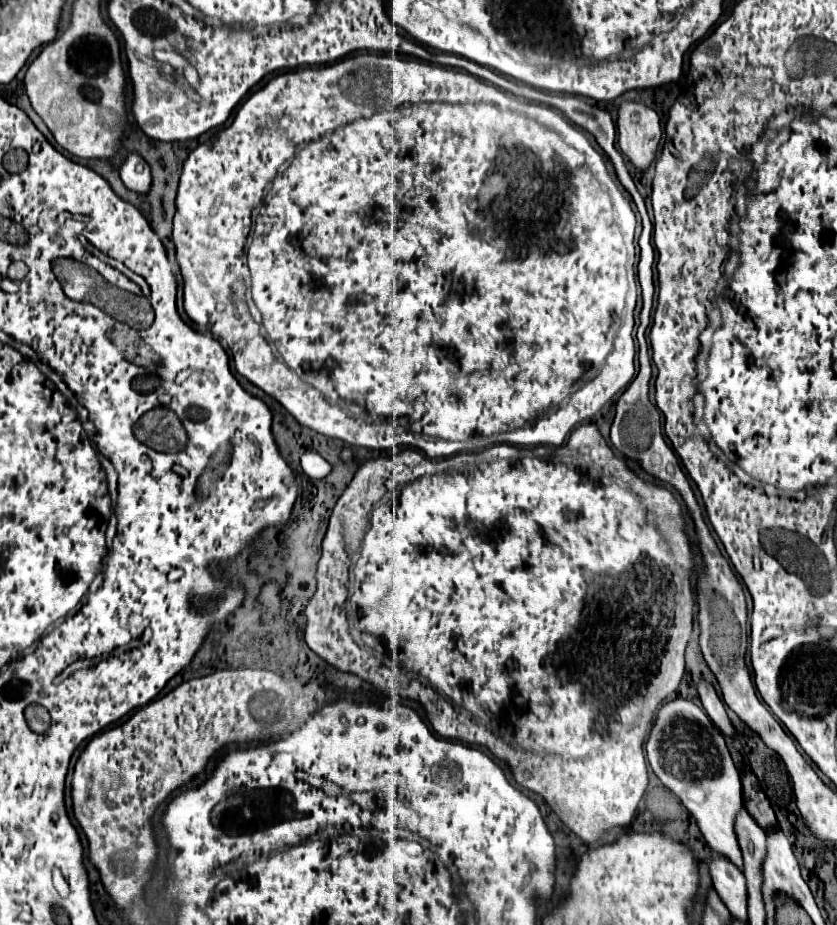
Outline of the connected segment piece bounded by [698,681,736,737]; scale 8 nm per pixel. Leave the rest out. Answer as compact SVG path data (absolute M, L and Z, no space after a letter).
M702 681L702 683L698 683L698 695L700 695L700 701L702 701L708 717L720 729L720 733L726 735L726 737L734 737L734 733L736 733L734 731L734 725L730 723L730 719L726 715L726 709L724 709L724 703L716 695L714 687L710 683Z

